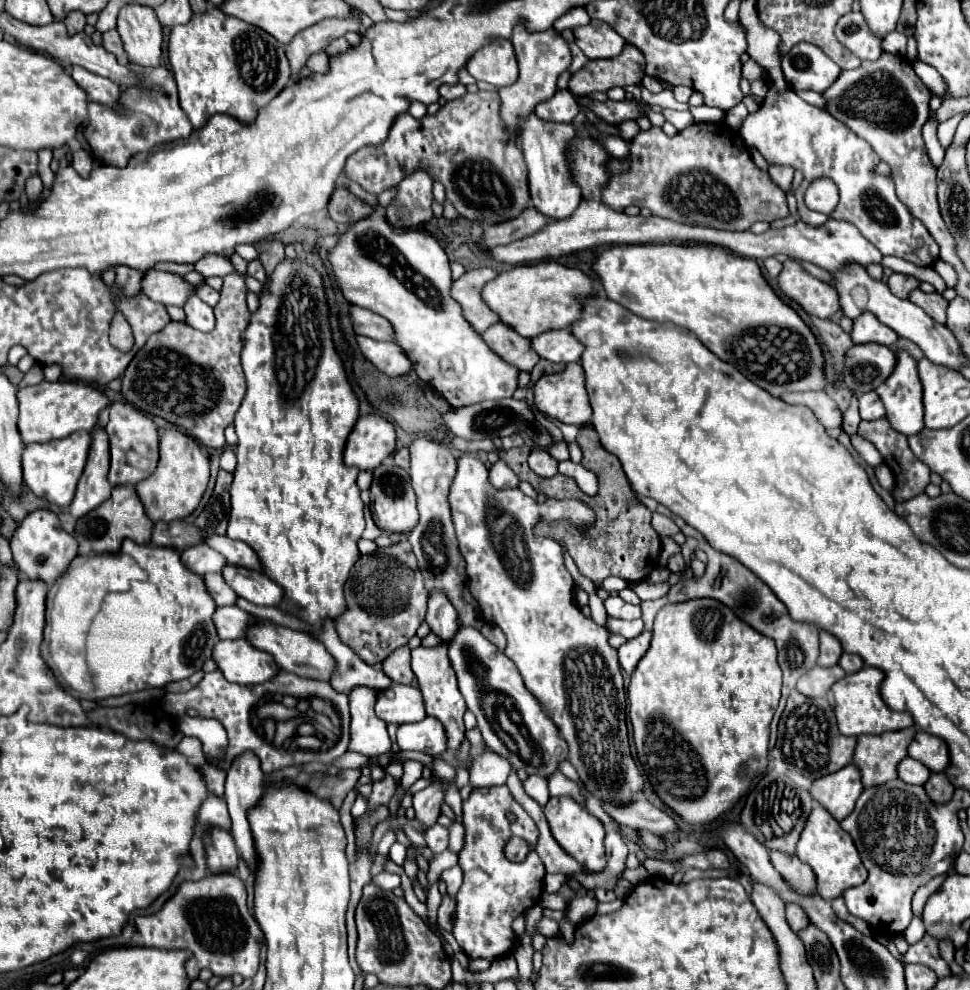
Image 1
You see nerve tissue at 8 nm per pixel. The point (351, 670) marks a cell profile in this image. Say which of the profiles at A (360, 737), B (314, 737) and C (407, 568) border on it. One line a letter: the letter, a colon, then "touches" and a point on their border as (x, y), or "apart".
A: touches (362, 687)
B: touches (336, 690)
C: touches (352, 649)

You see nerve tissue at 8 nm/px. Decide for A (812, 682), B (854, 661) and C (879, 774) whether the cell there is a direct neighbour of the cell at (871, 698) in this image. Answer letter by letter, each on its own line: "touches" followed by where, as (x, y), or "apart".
A: touches (834, 683)
B: touches (856, 671)
C: touches (886, 731)

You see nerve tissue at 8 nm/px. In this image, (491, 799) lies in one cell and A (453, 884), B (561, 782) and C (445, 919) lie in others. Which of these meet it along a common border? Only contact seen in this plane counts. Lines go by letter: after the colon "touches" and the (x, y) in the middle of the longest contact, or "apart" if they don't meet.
A: touches (462, 879)
B: apart
C: touches (453, 914)

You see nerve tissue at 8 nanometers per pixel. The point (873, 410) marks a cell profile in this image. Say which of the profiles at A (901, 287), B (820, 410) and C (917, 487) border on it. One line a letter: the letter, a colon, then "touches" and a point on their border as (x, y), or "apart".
A: apart
B: apart
C: touches (873, 420)

